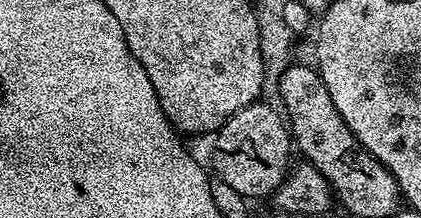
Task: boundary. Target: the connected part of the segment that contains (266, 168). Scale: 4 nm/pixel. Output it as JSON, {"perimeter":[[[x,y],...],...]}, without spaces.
{"perimeter":[[[266,101],[248,105],[230,116],[226,124],[218,128],[213,139],[213,174],[232,185],[247,201],[262,199],[265,195],[266,198],[273,196],[275,189],[286,179],[291,166],[292,136],[279,108],[277,111],[276,108],[269,107]]]}

